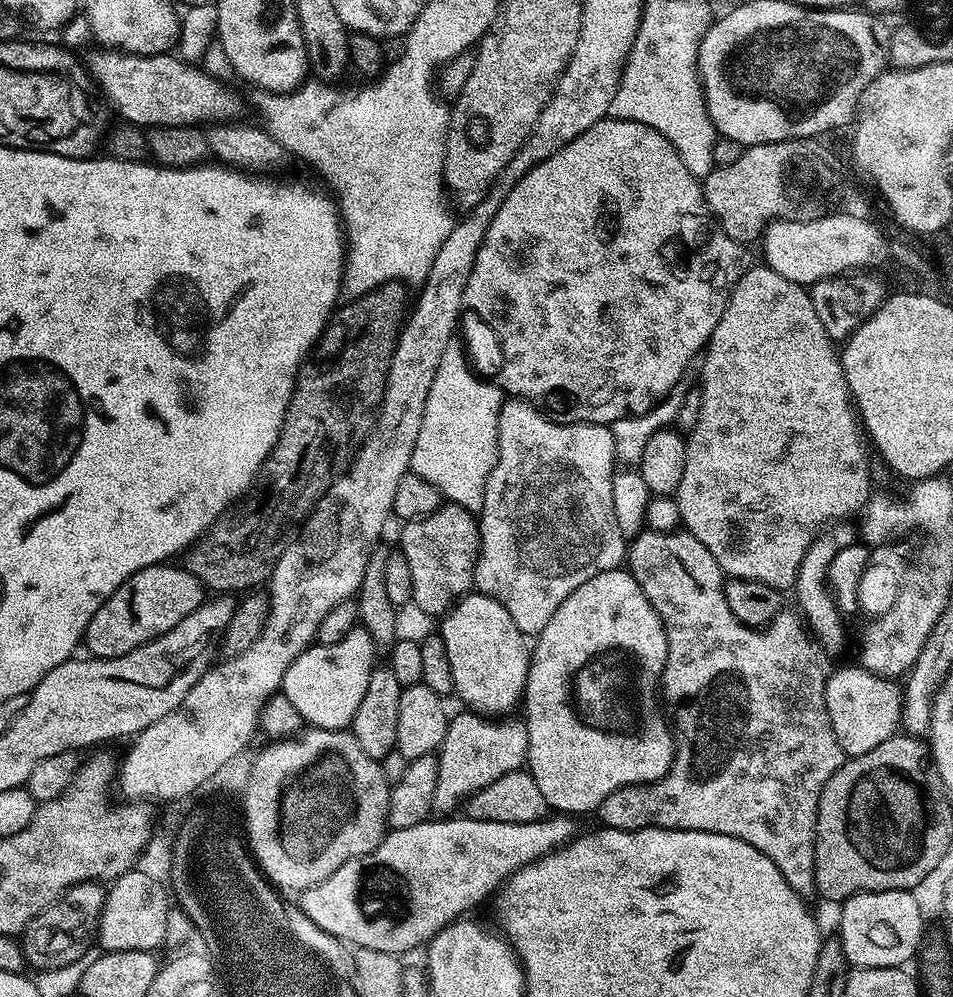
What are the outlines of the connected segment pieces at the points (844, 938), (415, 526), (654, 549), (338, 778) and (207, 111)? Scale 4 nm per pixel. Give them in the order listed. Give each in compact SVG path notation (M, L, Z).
M912 890L899 892L858 892L843 901L840 912L840 932L838 938L844 946L844 953L852 968L899 968L907 965L907 960L921 947L920 939L924 936L924 916L920 913L920 904L916 901L917 893Z
M444 502L430 515L420 520L409 520L401 528L404 529L400 532L398 548L410 566L410 578L414 578L411 601L433 618L443 617L457 600L473 591L476 558L480 554L480 525L477 517L458 504Z
M645 530L641 532L635 540L627 545L626 568L642 586L650 606L654 606L668 635L668 653L662 677L662 692L663 695L665 692L674 703L680 704L676 708L676 724L674 720L676 757L672 760L670 770L661 780L652 780L649 784L627 784L624 788L614 790L614 794L610 794L599 806L599 823L605 828L617 828L631 832L639 828L681 828L682 830L698 830L699 832L733 836L754 846L754 850L766 854L766 858L770 858L770 862L774 862L774 866L778 866L782 878L786 878L786 882L790 882L792 889L801 898L815 897L817 895L816 879L814 878L816 811L820 801L820 792L824 789L824 783L831 778L833 772L838 771L846 757L842 746L838 746L838 738L834 734L834 726L830 722L830 714L826 710L826 671L824 672L823 666L820 665L821 649L817 647L813 637L806 631L805 621L795 611L792 613L788 610L781 610L767 626L762 628L749 628L741 620L734 618L734 610L730 610L724 593L725 573L720 571L714 554L710 554L710 550L706 550L706 546L702 546L702 542L698 542L698 538L691 536L687 530L675 532Z
M309 727L307 730L301 731L295 738L285 738L272 742L268 756L260 759L260 768L256 768L256 773L252 775L252 792L248 792L248 797L246 797L246 814L242 818L243 823L248 823L246 840L250 845L251 855L254 857L261 873L277 889L297 888L297 890L303 890L313 888L318 882L330 878L330 874L334 874L334 870L338 870L338 866L342 866L359 856L370 854L370 850L378 847L380 841L386 835L386 829L389 827L389 791L390 785L388 779L382 774L380 761L370 758L370 754L366 754L366 750L362 750L362 746L358 746L358 742L353 738L351 731Z
M119 50L96 51L100 52L92 56L90 75L98 88L100 84L99 91L106 97L107 103L111 105L114 112L116 107L121 121L151 130L161 126L212 126L217 122L232 122L237 119L240 104L236 101L235 94L224 85L225 81L211 76L209 72L204 71L203 67L187 64L185 60L180 59L179 55L134 56Z

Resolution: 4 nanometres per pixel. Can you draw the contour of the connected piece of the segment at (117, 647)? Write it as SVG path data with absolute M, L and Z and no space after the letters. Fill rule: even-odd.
M171 563L155 564L149 568L138 570L129 580L125 580L118 590L90 618L88 628L84 631L83 643L93 657L105 660L126 654L139 644L150 642L162 634L166 634L186 614L193 612L206 599L206 589L194 574L190 574L183 566L171 568Z

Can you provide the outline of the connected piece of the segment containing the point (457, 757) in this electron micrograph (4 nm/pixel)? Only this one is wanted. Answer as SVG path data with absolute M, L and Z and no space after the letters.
M464 710L461 716L453 715L448 721L448 729L446 730L446 738L440 743L438 749L438 786L434 786L434 802L433 809L440 814L452 814L456 807L461 807L462 801L474 795L478 790L482 790L486 786L490 786L490 782L494 782L498 778L502 778L511 772L521 771L525 767L526 757L528 755L528 732L524 729L523 723L516 722L516 724L496 724L500 722L493 722L491 719L485 718L483 715L477 714L471 710Z

